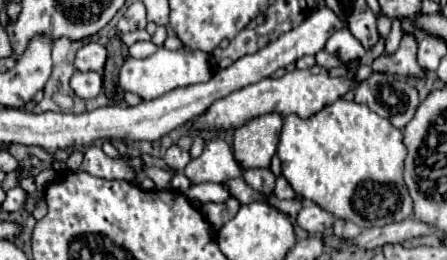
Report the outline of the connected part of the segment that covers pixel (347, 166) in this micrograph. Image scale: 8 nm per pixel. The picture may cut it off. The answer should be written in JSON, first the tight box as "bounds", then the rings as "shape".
{"bounds":[278,100,412,228],"shape":[[[336,100],[308,120],[300,120],[294,114],[286,116],[278,144],[278,158],[282,160],[282,176],[294,188],[294,192],[306,200],[316,202],[336,218],[350,220],[360,228],[368,228],[400,222],[412,216],[412,198],[402,180],[406,158],[402,132],[394,128],[386,118],[380,118],[376,112],[368,110],[364,104]]]}

